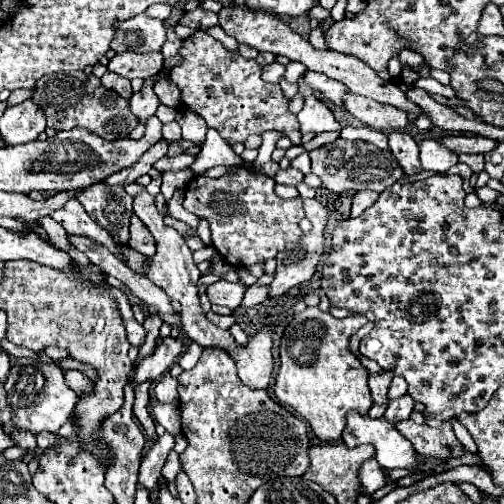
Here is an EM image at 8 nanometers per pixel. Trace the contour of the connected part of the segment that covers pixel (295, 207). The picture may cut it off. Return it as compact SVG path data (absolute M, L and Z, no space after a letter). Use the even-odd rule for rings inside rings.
M240 167L234 175L210 179L194 177L186 185L184 209L210 223L212 243L216 251L232 267L252 267L274 259L288 243L302 239L300 219L304 219L302 199L280 199L274 193L274 179L250 167Z

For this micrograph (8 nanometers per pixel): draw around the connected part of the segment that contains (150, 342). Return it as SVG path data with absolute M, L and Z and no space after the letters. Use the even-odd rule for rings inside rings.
M151 315L144 321L143 327L146 331L146 337L144 344L139 349L138 358L146 357L146 355L152 353L162 324L162 319L157 315Z

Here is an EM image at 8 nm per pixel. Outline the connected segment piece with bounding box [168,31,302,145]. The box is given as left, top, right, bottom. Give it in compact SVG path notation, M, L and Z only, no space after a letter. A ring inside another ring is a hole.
M196 31L184 39L178 55L182 61L168 71L168 79L180 87L180 105L186 111L200 115L208 129L216 129L230 145L244 143L248 135L262 135L270 129L282 129L294 145L302 145L298 121L288 113L288 101L280 85L262 81L262 67L256 61L248 61L240 53L228 51L206 31Z

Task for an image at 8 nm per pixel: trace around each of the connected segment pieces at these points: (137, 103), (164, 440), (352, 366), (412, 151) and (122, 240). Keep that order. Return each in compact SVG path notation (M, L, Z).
M144 79L144 87L138 93L134 93L130 99L130 109L140 121L146 121L148 117L152 117L160 105L160 99L156 97L152 85L154 81Z
M164 433L156 443L154 447L150 449L150 453L142 459L142 465L140 465L140 475L138 475L138 483L144 487L144 489L154 489L156 487L156 481L162 473L162 467L166 463L166 457L168 453L172 451L174 447L174 437L170 433Z
M308 307L294 315L290 325L284 329L274 395L280 403L302 415L314 435L324 443L340 441L350 411L366 415L374 405L368 389L368 369L348 351L350 335L364 323L368 323L364 315L336 319L330 313L322 313L318 307Z
M394 131L388 135L388 143L390 143L390 151L394 153L394 157L398 159L400 167L404 169L404 173L410 177L410 175L416 175L422 171L420 167L420 149L418 149L418 143L406 133L406 131Z
M96 183L90 189L78 191L76 197L98 225L102 225L120 245L128 245L132 197L122 187L110 189L104 183Z

